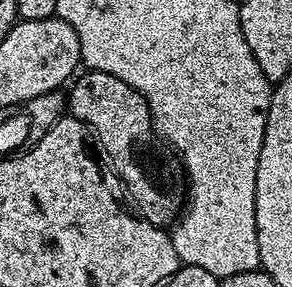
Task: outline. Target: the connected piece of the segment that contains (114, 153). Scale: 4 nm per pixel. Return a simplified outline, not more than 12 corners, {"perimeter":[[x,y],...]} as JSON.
{"perimeter":[[91,69],[66,95],[135,210],[171,228],[186,172],[147,101]]}

